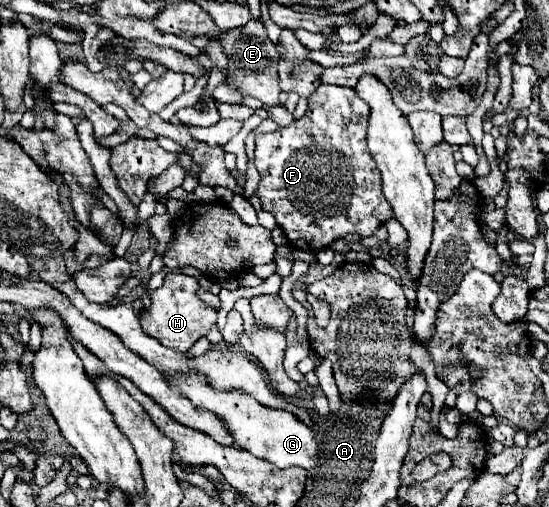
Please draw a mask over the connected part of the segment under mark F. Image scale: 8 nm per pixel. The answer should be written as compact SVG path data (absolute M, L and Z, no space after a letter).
M319 86L319 90L311 94L309 108L301 120L257 138L255 168L261 174L257 198L261 200L261 208L275 216L293 248L319 252L333 240L345 238L353 232L359 236L373 236L377 226L393 218L393 210L381 192L379 168L367 150L367 118L369 106L353 88Z

